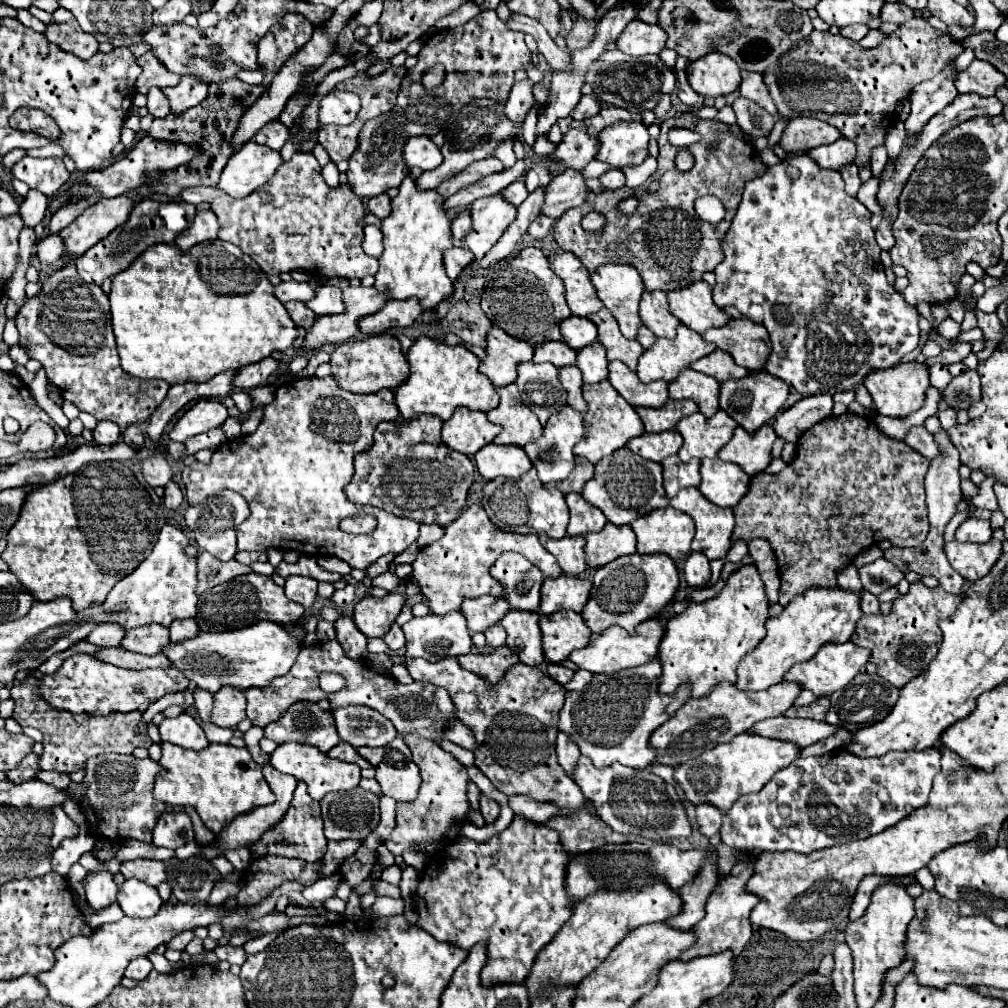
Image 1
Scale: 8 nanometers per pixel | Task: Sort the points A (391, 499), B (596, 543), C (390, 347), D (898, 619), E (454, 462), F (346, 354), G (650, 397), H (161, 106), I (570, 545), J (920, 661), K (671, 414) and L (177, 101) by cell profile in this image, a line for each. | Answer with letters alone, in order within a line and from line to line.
A E
B
C F
D J
G
H
I
K
L

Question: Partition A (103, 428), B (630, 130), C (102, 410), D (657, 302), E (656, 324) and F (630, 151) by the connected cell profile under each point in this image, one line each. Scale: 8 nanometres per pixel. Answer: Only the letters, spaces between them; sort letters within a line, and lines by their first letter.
A
B F
C
D E

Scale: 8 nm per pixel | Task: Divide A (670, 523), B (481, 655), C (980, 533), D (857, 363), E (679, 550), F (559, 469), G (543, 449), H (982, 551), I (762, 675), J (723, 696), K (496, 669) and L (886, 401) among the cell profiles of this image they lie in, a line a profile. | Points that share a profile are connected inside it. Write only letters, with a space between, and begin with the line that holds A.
A E
B K
C
D
F G
H
I
J
L

